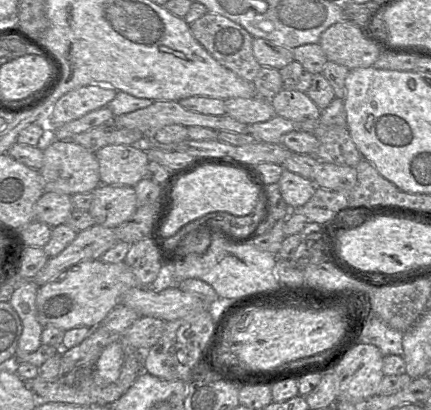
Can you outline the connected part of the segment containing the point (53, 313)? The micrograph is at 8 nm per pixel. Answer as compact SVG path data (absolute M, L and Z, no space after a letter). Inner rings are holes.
M101 259L82 261L39 287L36 296L37 319L42 326L53 325L64 331L77 327L94 329L121 303L122 295L134 286L138 286L137 279L124 261L114 264Z

